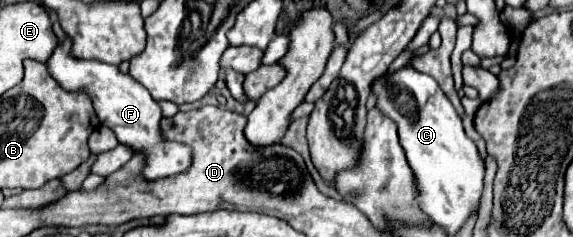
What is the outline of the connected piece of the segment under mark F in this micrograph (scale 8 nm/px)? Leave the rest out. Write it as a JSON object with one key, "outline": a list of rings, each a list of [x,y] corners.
{"outline":[[[65,39],[65,43],[53,51],[51,59],[47,61],[49,73],[57,79],[57,83],[63,89],[67,91],[85,89],[89,93],[101,125],[109,127],[121,145],[127,145],[133,153],[141,153],[145,157],[145,167],[141,171],[141,177],[145,181],[153,181],[153,179],[163,179],[187,171],[193,161],[193,151],[183,143],[163,139],[159,129],[161,107],[157,105],[157,101],[151,99],[149,91],[145,91],[143,85],[135,83],[127,73],[123,75],[115,65],[71,57],[69,45],[71,41]]]}

